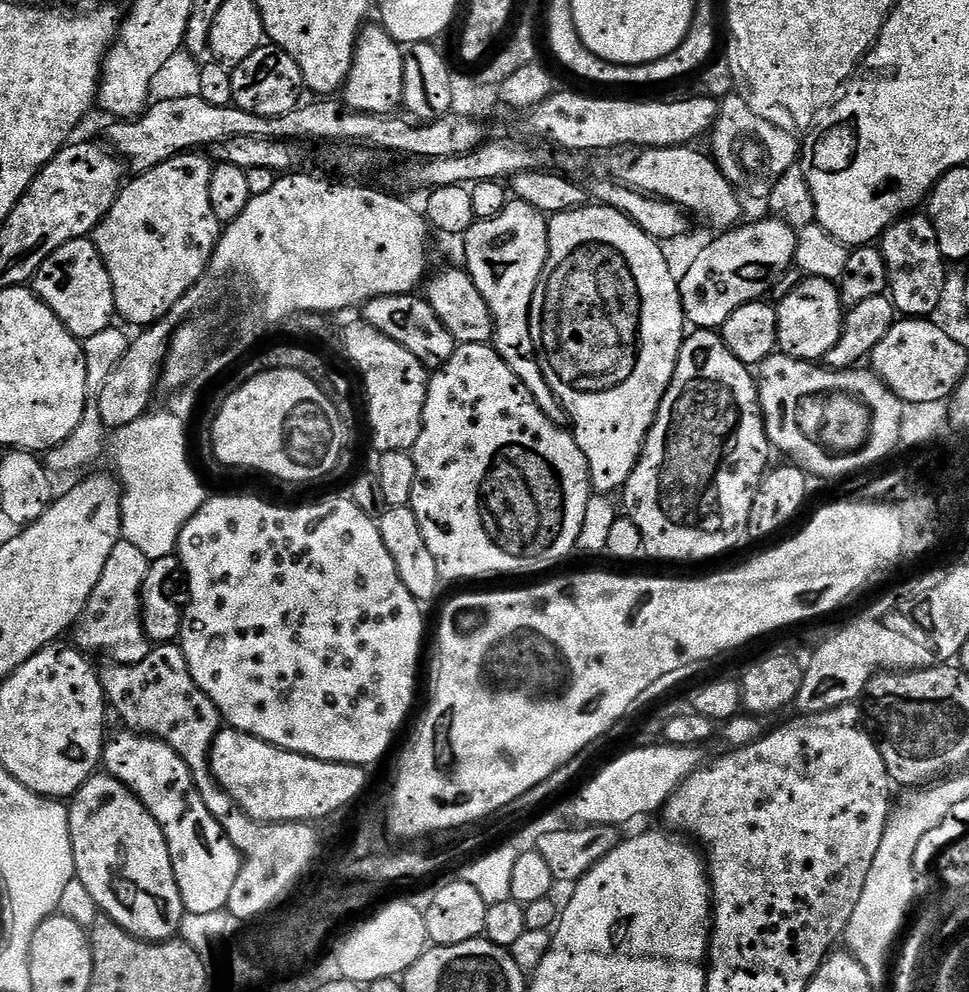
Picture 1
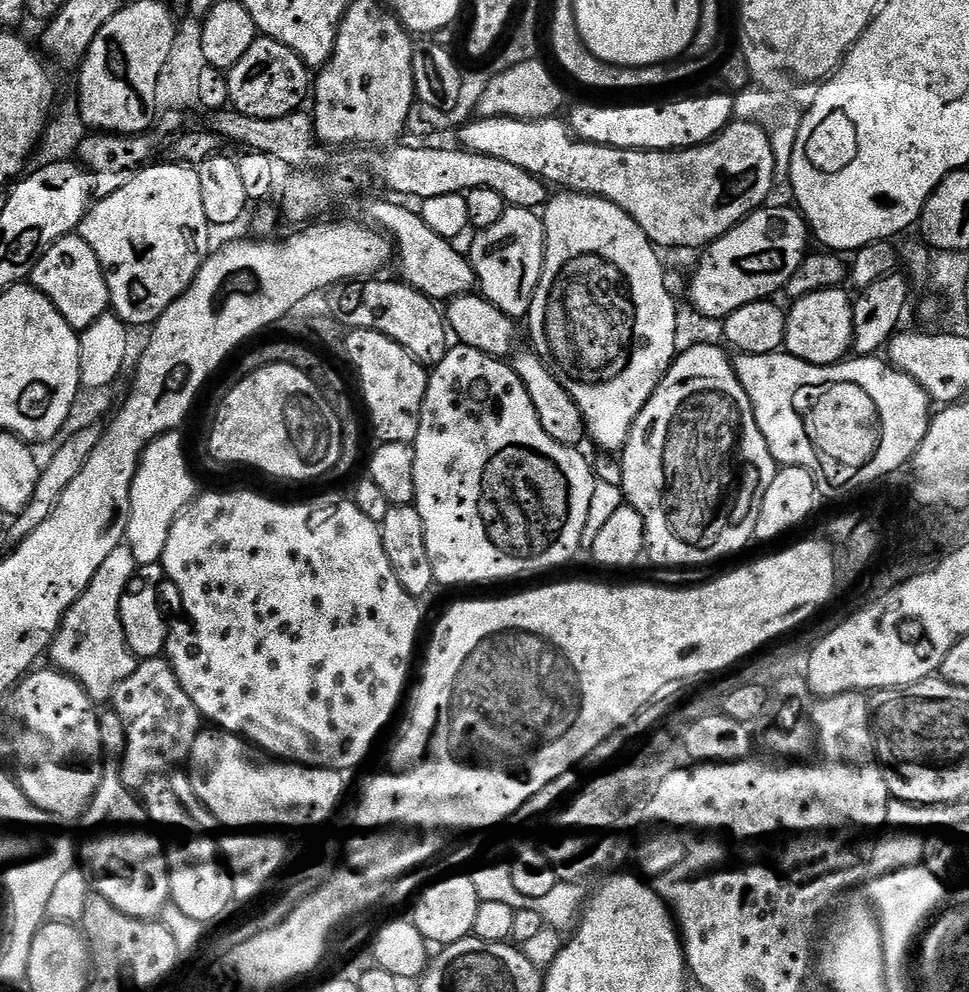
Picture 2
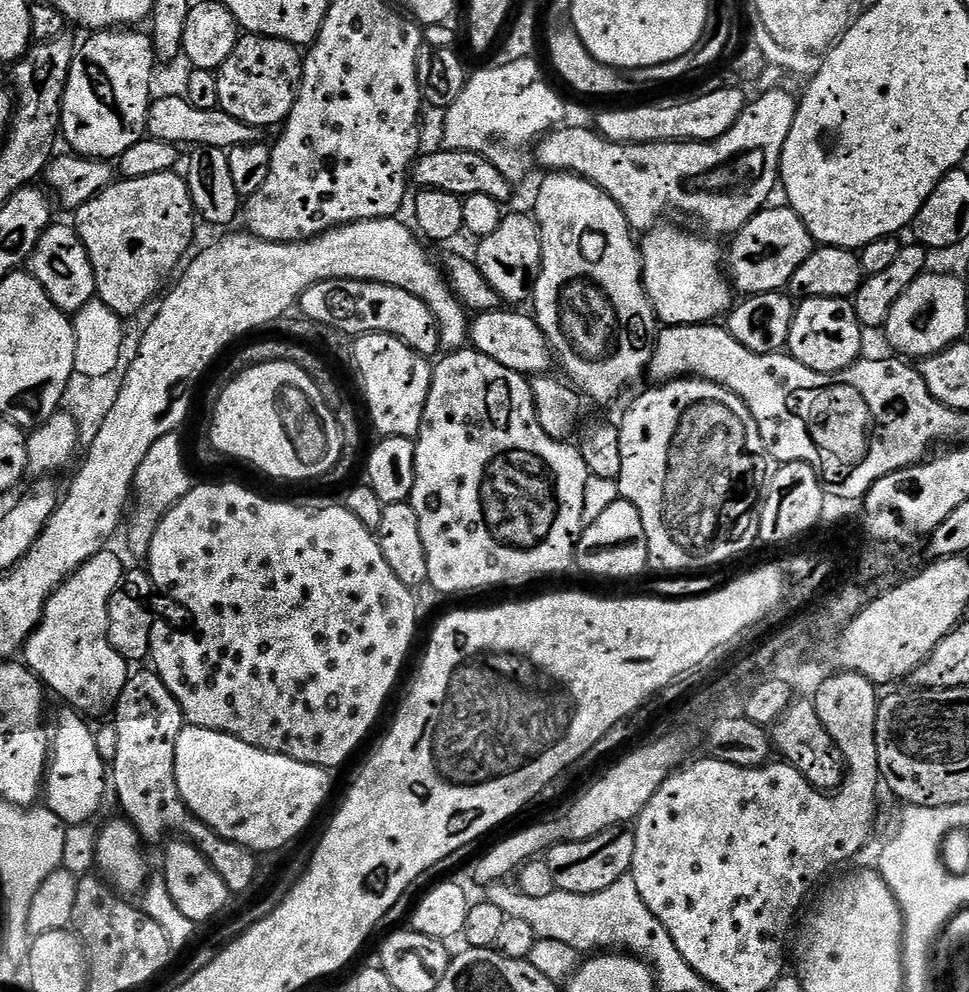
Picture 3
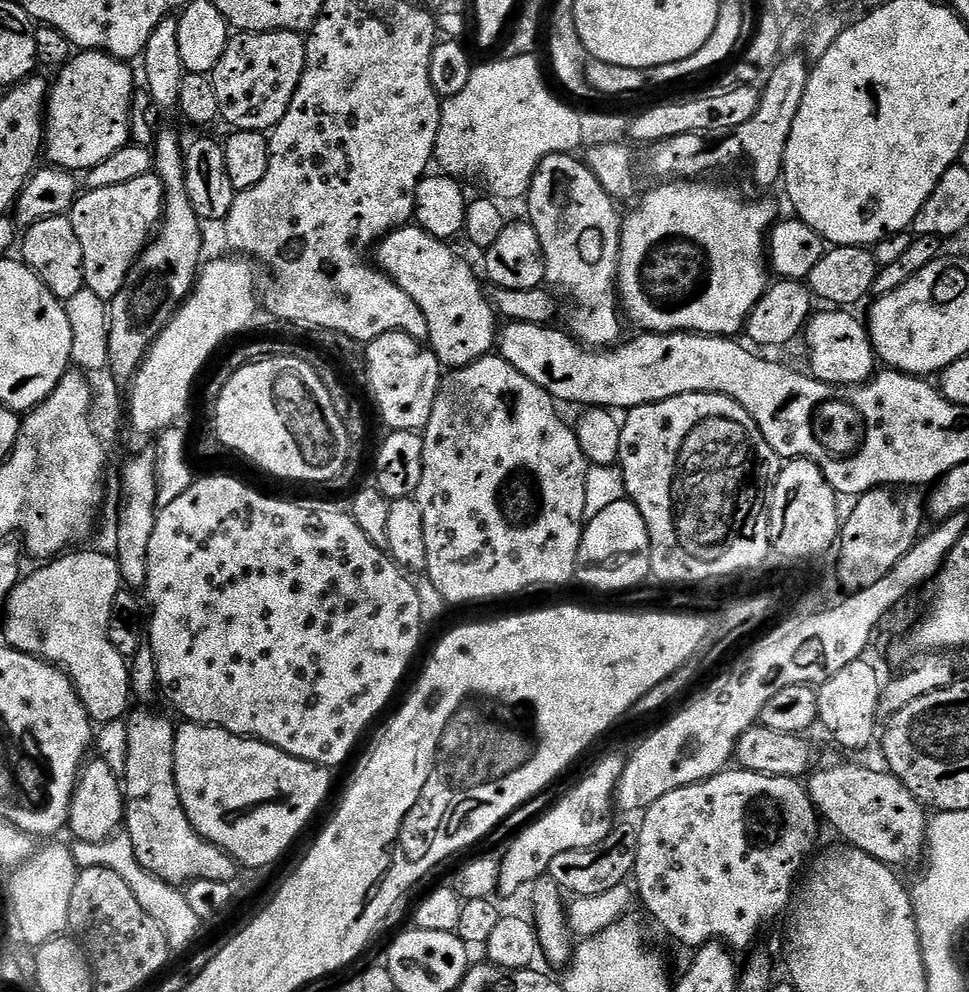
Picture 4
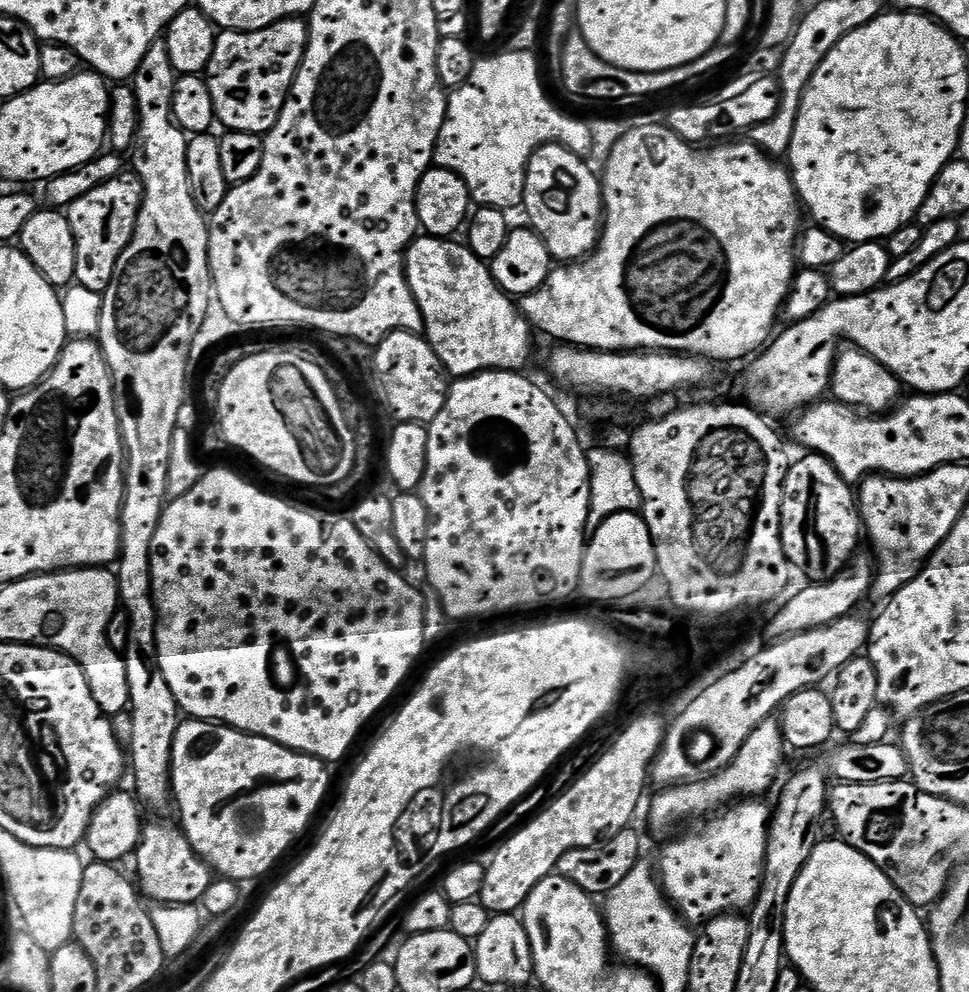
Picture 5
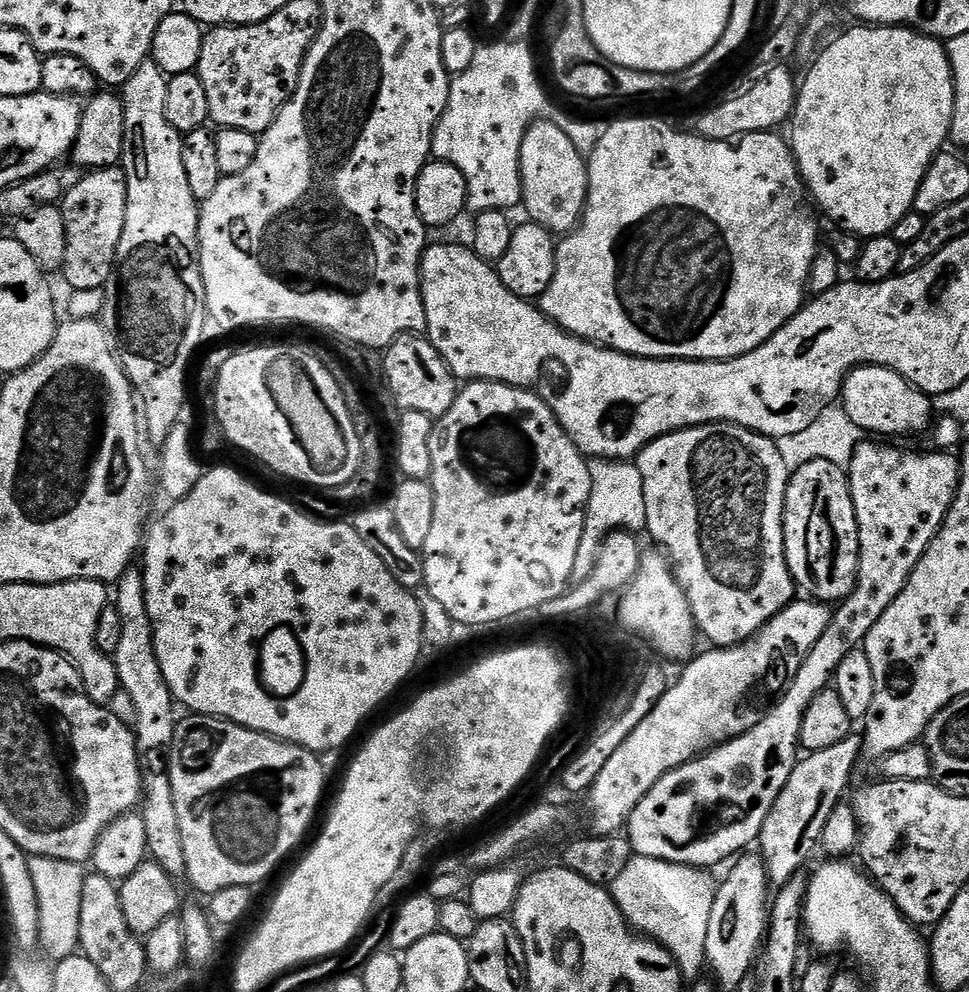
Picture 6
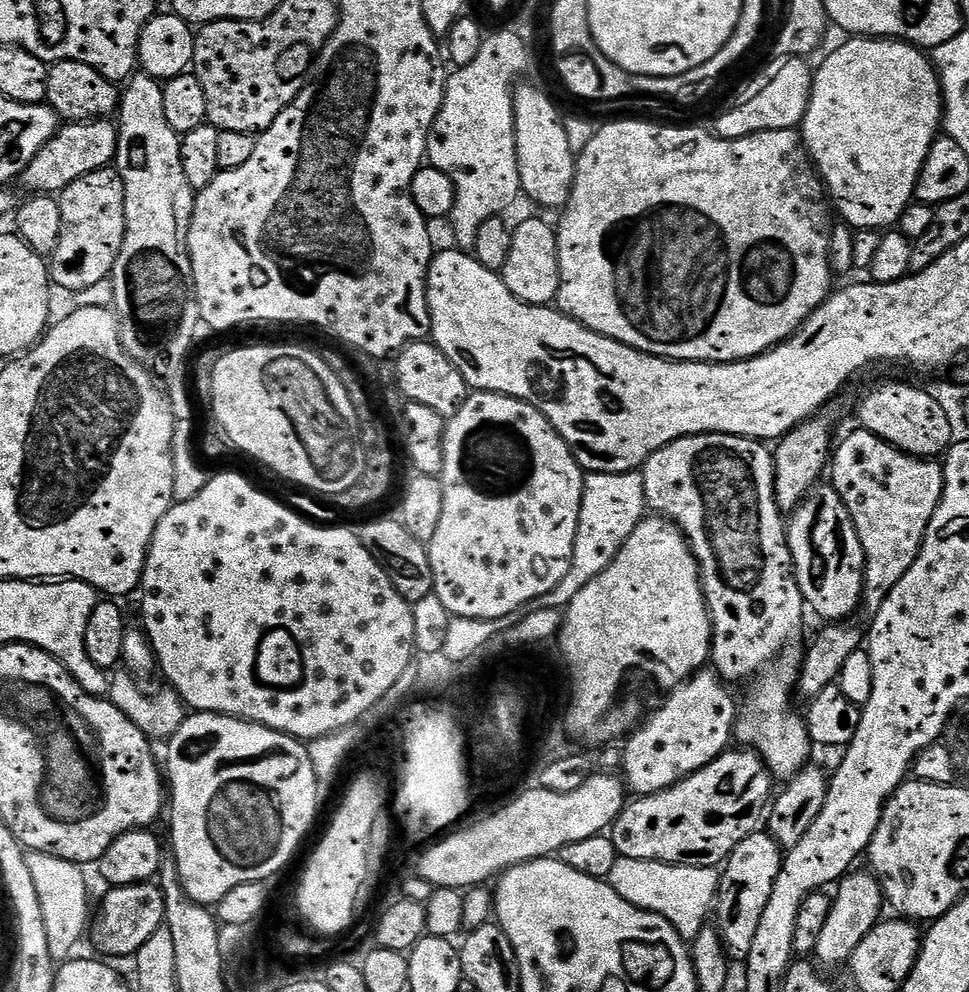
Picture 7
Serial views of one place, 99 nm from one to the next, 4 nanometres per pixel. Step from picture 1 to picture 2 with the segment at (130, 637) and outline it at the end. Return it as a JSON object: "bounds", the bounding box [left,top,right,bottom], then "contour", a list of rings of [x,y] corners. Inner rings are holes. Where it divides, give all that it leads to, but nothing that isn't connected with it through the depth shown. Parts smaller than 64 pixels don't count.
{"bounds":[50,546,138,702],"contour":[[[127,546],[114,549],[110,558],[98,566],[98,574],[94,574],[88,589],[76,599],[74,606],[70,606],[50,645],[51,663],[76,679],[94,702],[111,701],[114,690],[134,674],[138,663],[126,642],[120,617],[122,594],[137,572],[132,551]]]}

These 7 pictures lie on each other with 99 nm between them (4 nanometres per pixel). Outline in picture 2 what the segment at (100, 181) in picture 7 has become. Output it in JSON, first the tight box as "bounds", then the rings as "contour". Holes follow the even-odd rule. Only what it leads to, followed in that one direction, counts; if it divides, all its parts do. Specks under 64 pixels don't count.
{"bounds":[78,163,213,325],"contour":[[[149,163],[133,174],[130,182],[114,194],[99,197],[82,218],[78,234],[94,250],[106,278],[110,308],[127,325],[155,325],[179,296],[194,282],[198,270],[210,255],[208,243],[213,229],[202,207],[202,182],[199,171],[186,164]]]}

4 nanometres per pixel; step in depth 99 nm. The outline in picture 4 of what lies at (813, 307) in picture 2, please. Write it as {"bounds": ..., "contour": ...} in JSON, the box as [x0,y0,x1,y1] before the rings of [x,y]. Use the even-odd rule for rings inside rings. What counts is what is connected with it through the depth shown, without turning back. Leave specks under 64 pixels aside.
{"bounds":[802,310,878,386],"contour":[[[848,310],[817,311],[809,319],[802,340],[808,343],[808,364],[811,375],[827,384],[847,386],[849,384],[865,384],[878,371],[878,357],[868,336],[865,321],[851,316]]]}

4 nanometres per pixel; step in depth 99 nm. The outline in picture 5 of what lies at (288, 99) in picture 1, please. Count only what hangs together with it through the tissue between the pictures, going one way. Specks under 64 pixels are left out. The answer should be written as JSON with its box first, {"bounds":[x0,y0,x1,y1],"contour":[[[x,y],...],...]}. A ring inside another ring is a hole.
{"bounds":[206,19,308,136],"contour":[[[303,19],[279,20],[277,24],[266,26],[257,32],[221,31],[216,37],[214,54],[206,69],[206,79],[210,86],[210,98],[214,102],[217,121],[230,132],[245,132],[264,136],[276,125],[282,114],[282,106],[292,88],[294,78],[300,69],[304,52],[308,48],[308,26]]]}

